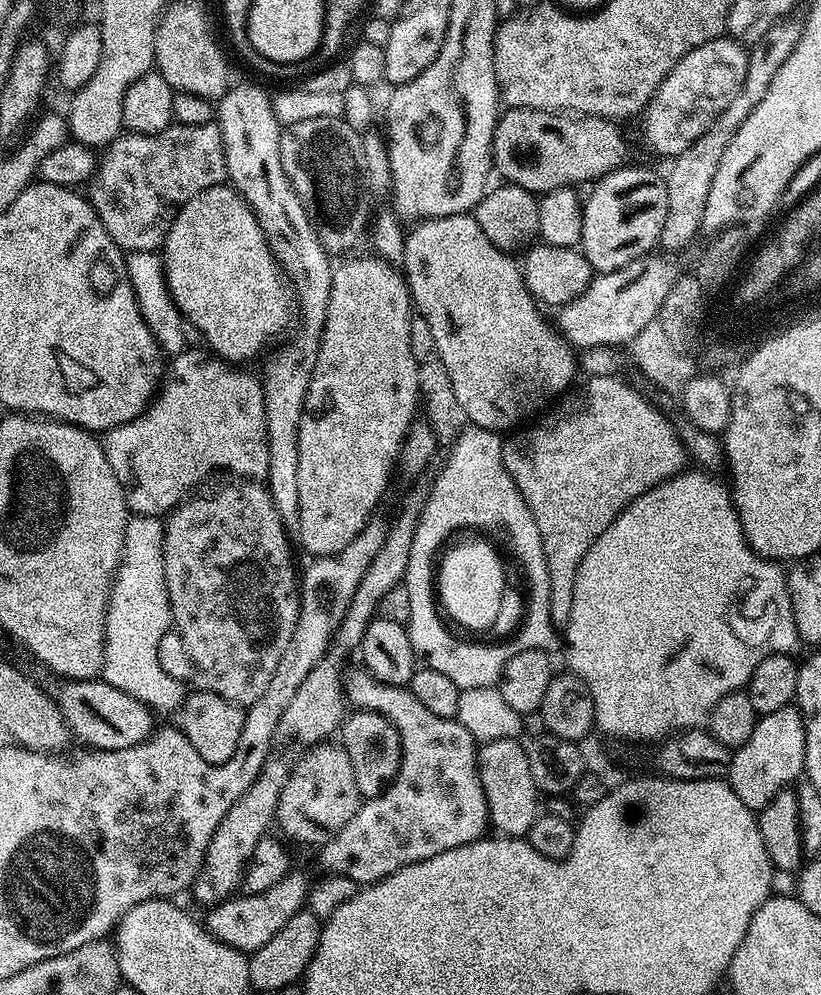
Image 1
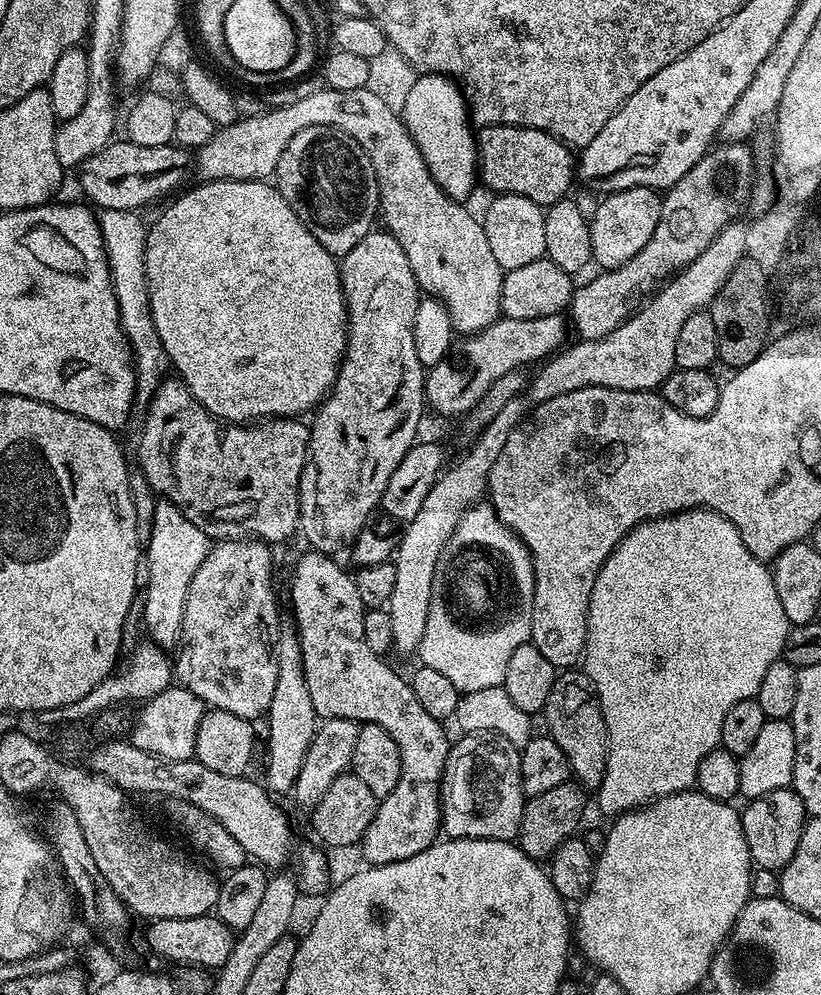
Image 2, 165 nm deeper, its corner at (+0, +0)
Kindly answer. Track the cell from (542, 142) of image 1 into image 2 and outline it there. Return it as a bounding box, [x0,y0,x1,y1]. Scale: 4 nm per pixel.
[478,124,574,206]

